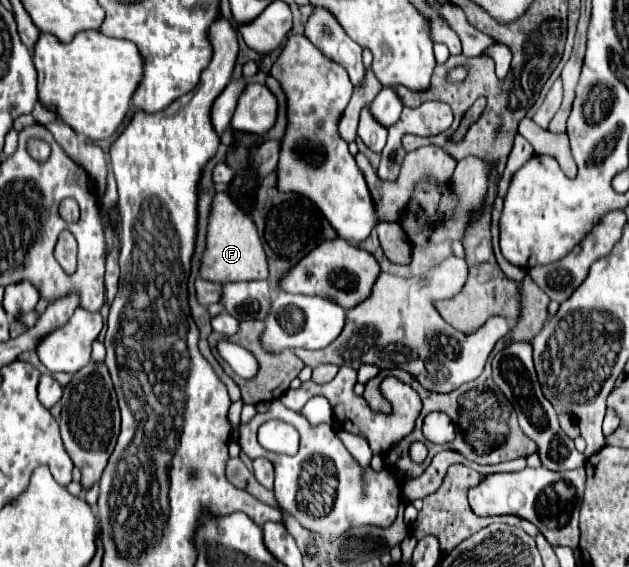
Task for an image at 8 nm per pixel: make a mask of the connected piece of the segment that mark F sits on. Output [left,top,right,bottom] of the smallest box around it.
[200,192,268,284]

